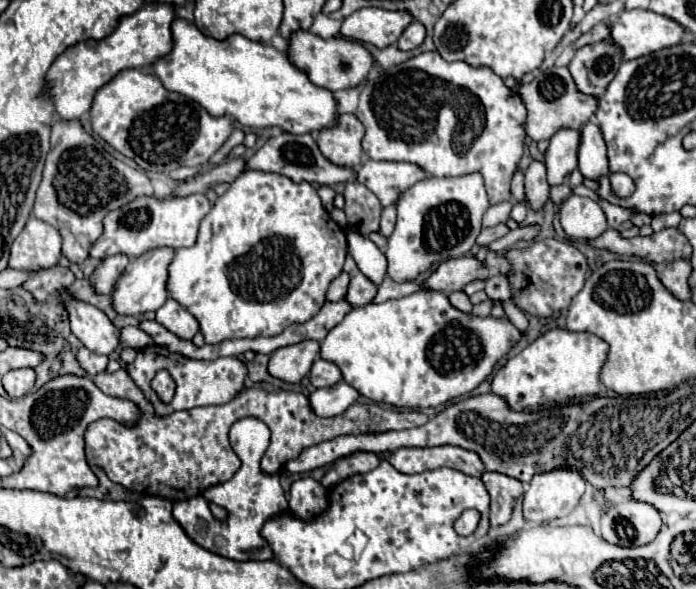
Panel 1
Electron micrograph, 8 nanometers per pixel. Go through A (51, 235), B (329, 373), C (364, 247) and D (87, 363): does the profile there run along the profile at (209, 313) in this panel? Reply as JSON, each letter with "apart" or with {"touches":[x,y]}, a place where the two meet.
{"A":"apart","B":"apart","C":{"touches":[346,240]},"D":"apart"}

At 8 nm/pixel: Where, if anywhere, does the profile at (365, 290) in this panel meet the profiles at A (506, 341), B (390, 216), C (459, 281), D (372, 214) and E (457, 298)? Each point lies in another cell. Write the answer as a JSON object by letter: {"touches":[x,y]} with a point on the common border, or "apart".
{"A":{"touches":[363,305]},"B":"apart","C":"apart","D":"apart","E":"apart"}

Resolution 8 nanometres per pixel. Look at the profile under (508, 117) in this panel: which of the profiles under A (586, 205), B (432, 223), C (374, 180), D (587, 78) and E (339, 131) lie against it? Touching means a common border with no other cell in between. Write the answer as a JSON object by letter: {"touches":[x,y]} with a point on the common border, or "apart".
{"A":"apart","B":{"touches":[467,174]},"C":{"touches":[400,161]},"D":"apart","E":{"touches":[364,133]}}

